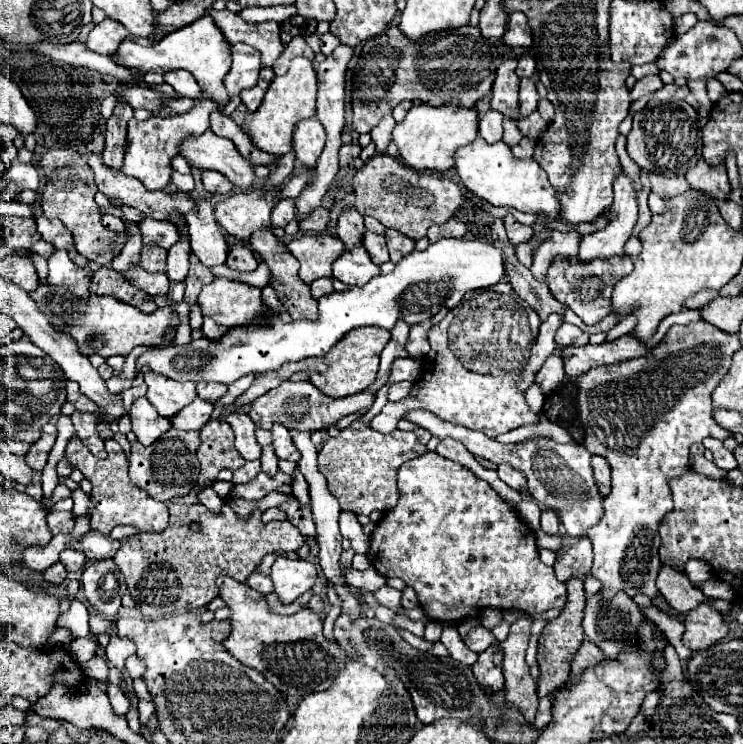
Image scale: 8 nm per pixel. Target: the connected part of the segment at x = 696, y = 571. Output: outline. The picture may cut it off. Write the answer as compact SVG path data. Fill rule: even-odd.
M698 558L688 560L684 568L686 568L686 574L688 574L688 578L690 578L690 582L692 582L694 586L706 582L706 580L712 578L712 574L714 574L714 572L712 572L712 566L706 564L704 560L698 560Z

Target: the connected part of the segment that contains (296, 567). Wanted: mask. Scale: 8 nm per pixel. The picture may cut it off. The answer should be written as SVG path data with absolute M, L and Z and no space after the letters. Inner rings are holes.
M276 558L270 574L274 582L274 592L280 596L284 604L294 602L300 594L310 590L316 582L316 568L308 560L290 560L290 558Z

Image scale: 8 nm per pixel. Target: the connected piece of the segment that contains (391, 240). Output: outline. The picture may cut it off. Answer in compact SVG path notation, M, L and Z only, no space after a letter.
M388 228L386 232L384 232L384 238L386 238L386 244L388 244L388 250L390 254L390 261L400 262L406 254L410 254L412 250L414 250L414 240L410 240L408 236L404 236L404 234L400 234L400 232L396 232L396 230L392 230L392 228Z

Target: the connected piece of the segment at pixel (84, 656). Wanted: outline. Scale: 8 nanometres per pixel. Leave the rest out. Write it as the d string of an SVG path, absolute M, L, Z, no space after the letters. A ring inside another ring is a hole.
M90 634L90 636L86 636L86 638L76 638L76 640L68 646L72 658L74 658L80 666L82 666L84 662L88 662L88 660L96 654L96 650L98 650L98 642L96 642L96 640L98 640L96 634Z

